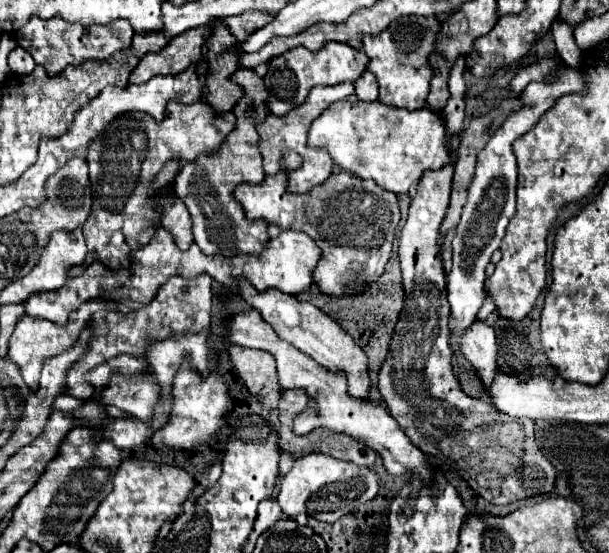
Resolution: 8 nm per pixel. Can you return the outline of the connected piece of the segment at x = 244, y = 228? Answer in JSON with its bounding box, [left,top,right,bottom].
[174,69,268,255]

